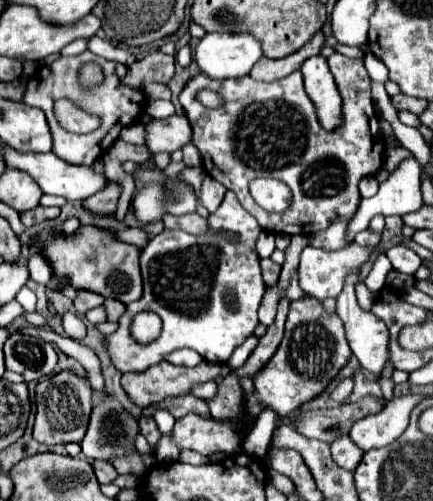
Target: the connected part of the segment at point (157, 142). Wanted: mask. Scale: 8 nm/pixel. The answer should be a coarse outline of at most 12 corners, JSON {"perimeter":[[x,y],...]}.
{"perimeter":[[185,115],[139,119],[153,169],[157,153],[173,153],[191,141]]}

